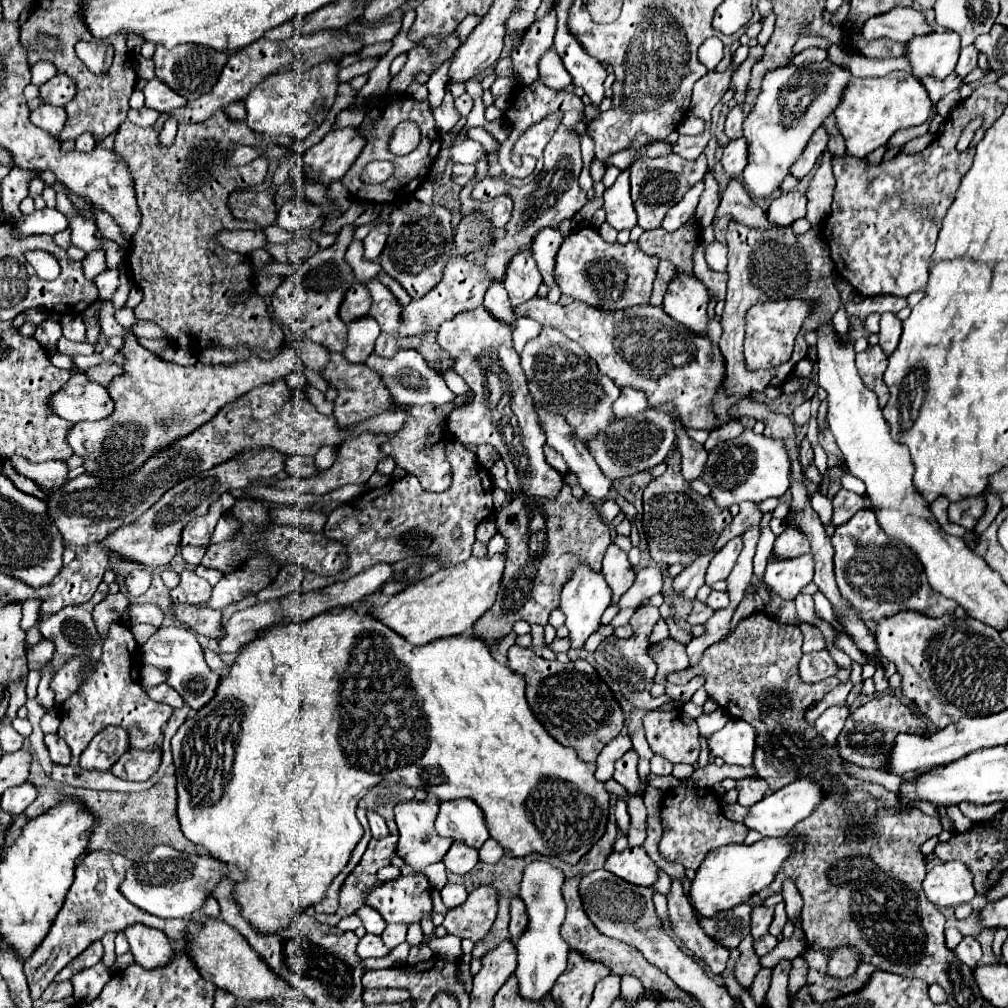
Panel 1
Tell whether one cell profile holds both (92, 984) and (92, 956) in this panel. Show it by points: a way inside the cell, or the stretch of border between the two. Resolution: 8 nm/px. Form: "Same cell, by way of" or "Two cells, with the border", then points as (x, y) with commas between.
Two cells, with the border (71, 981), (74, 974), (87, 970), (102, 961)

